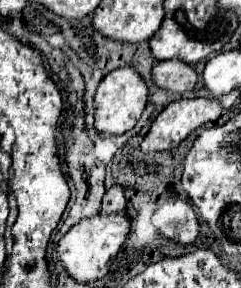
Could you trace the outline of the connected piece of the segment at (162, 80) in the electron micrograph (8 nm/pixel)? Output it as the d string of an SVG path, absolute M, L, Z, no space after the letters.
M168 59L168 61L160 61L154 65L152 81L160 89L182 95L182 93L194 89L194 85L198 81L198 73L194 71L192 65L186 65L178 59Z

